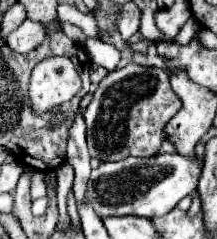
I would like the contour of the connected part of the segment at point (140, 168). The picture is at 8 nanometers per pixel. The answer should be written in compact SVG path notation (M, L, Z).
M157 153L149 159L127 157L117 163L101 163L91 171L91 183L87 183L85 203L91 203L95 213L101 219L107 217L159 217L169 213L183 197L197 189L197 181L201 175L199 159L189 159L179 153Z

